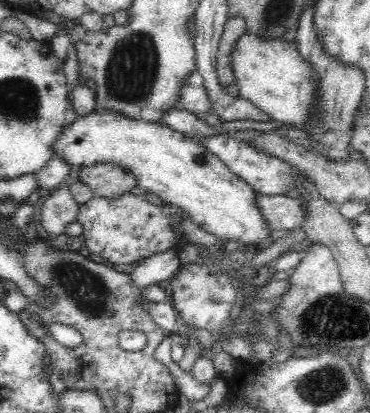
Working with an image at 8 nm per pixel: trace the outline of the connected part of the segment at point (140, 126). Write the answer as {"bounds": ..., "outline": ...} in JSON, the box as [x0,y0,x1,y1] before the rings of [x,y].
{"bounds":[53,109,272,247],"outline":[[[95,109],[87,116],[77,116],[75,121],[61,132],[54,143],[53,154],[69,163],[69,166],[86,167],[95,163],[119,165],[135,175],[137,185],[144,194],[157,194],[163,203],[181,209],[195,225],[209,234],[215,234],[223,242],[237,242],[240,247],[251,244],[259,246],[271,238],[272,230],[257,207],[255,190],[233,174],[217,155],[210,153],[202,144],[161,122],[147,122]]]}

